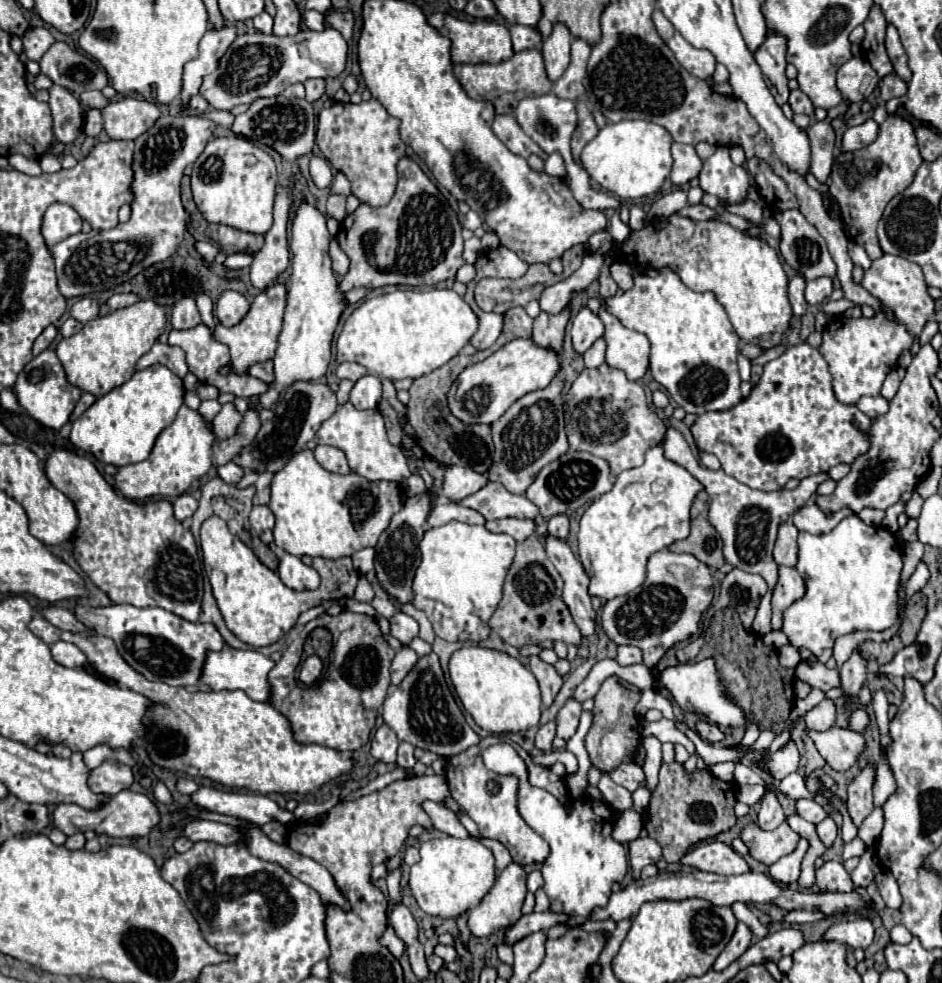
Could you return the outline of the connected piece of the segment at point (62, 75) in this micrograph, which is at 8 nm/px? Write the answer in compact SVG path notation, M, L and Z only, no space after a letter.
M55 42L43 54L39 66L53 84L67 88L73 96L79 96L85 90L103 90L107 86L107 72L65 42Z

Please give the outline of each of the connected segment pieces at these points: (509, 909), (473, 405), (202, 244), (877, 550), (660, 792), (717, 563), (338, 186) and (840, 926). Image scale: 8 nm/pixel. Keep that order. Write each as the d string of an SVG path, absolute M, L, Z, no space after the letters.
M509 864L499 872L493 888L485 894L479 906L469 910L469 924L473 936L489 936L521 918L521 906L527 892L527 874L519 864Z
M521 338L511 340L483 362L467 366L459 374L455 382L457 386L453 384L453 390L449 390L447 394L449 410L463 424L493 424L521 396L545 388L557 372L559 372L559 360L555 352L535 346L531 344L531 340Z
M199 240L199 242L195 242L195 250L207 260L207 262L213 262L213 258L217 256L217 248L211 244L211 242L207 242L207 240Z
M857 516L843 518L829 534L813 536L799 532L797 572L807 584L801 600L791 604L783 616L783 632L791 646L807 648L819 656L843 634L855 630L883 632L897 620L897 588L903 568L901 546L885 528L867 526Z
M663 764L661 772L645 814L645 830L663 848L663 858L673 864L679 862L693 844L715 838L735 826L735 788L713 774L689 774L681 764Z
M701 490L691 506L691 534L685 540L673 542L669 546L671 552L687 552L693 554L697 560L705 562L709 568L721 568L725 564L721 548L721 536L707 520L709 510L709 496Z
M337 172L333 182L331 182L331 194L343 194L343 196L351 194L351 184L349 184L349 180L341 172Z
M841 918L827 928L823 940L839 940L849 948L867 948L873 942L873 924L867 918Z

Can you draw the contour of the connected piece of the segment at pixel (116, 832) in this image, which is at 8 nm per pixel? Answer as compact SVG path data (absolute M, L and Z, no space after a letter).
M123 790L115 796L111 796L107 802L97 806L95 810L85 810L77 804L57 804L51 812L51 820L55 828L59 828L63 834L73 836L75 832L95 832L95 834L107 834L113 838L131 838L131 836L147 836L153 826L159 824L159 810L157 806L145 796L137 794L133 790Z

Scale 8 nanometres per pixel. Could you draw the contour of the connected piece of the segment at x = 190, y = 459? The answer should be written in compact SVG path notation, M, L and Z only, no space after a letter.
M185 404L179 408L177 418L171 426L167 426L147 458L147 462L137 462L129 466L121 466L115 474L117 490L129 500L143 500L151 496L161 498L177 498L181 496L193 480L199 480L211 468L211 448L213 448L213 432L205 426L205 420L199 412L187 408Z

